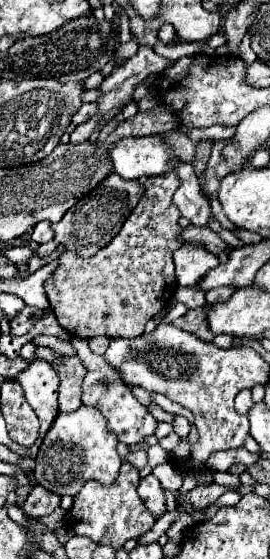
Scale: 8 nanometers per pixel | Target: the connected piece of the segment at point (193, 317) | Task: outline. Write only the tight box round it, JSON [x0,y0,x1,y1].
[173,305,215,341]

